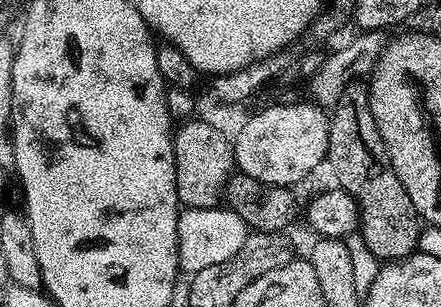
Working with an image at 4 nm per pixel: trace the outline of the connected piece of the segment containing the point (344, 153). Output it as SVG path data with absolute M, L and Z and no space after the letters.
M347 82L346 88L340 93L340 101L333 105L329 116L330 132L325 162L328 167L330 163L330 171L335 179L333 182L357 201L361 219L360 234L375 259L409 259L418 251L420 216L404 185L400 185L400 177L396 177L390 167L388 153L384 149L384 137L380 137L380 129L376 129L376 121L372 121L369 90L358 83L361 82Z

